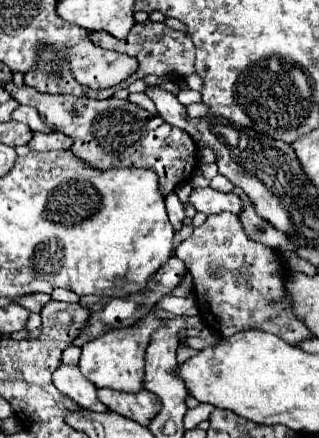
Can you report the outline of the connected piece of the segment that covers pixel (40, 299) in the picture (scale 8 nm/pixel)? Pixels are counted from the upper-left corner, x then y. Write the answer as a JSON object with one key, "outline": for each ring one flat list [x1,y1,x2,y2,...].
{"outline":[[30,294,30,296,22,296,22,298,18,298,16,302,22,304,22,306,26,306,28,312,40,312,42,304,50,302,50,296,48,296,48,294]]}

